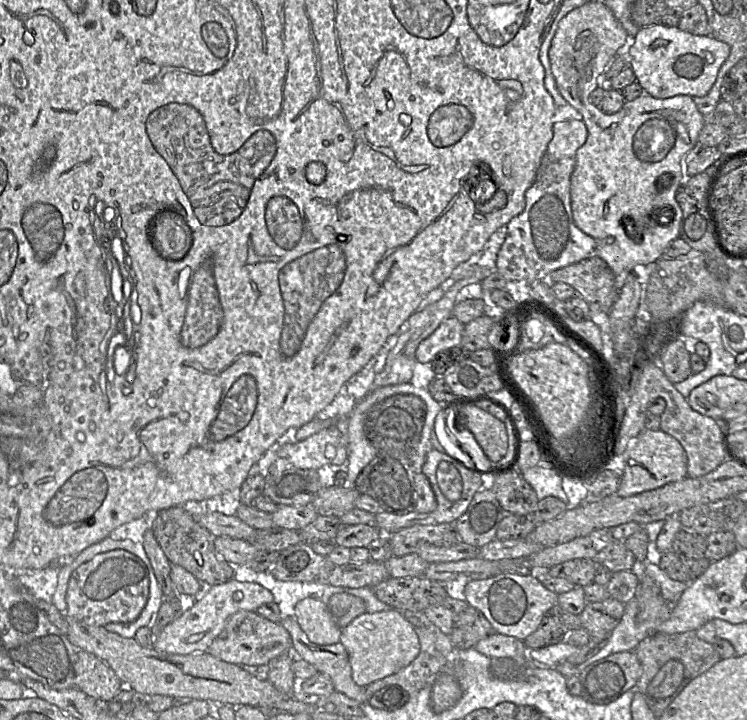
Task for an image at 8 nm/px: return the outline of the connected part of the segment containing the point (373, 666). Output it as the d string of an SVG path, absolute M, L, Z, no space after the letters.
M396 609L365 612L342 629L339 642L345 647L351 665L352 679L366 686L408 666L419 654L418 636L405 616Z

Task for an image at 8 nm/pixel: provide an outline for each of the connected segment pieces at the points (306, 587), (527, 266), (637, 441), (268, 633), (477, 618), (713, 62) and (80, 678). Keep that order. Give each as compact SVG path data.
M246 565L235 567L233 579L239 582L258 583L273 594L273 601L277 603L284 616L294 617L295 605L306 597L316 597L321 588L318 581L301 583L296 581L277 580L271 571L254 571Z
M583 120L553 124L552 140L541 159L533 184L525 192L525 208L506 225L507 235L497 254L497 270L507 281L546 280L550 272L595 255L596 241L574 223L570 200L570 179L576 152L587 136Z
M644 429L637 437L630 440L630 446L623 453L622 478L615 494L628 497L660 488L686 477L687 454L681 444L660 429Z
M240 610L228 618L224 629L212 641L207 652L236 665L265 665L279 655L292 652L292 639L280 623L272 622L256 611Z
M468 605L466 609L454 614L449 637L454 648L468 649L493 633L495 633L494 629L486 617L479 610Z
M659 23L641 27L630 40L626 64L631 67L643 90L654 98L665 99L676 95L702 97L714 84L729 53L729 45L711 36L693 35L678 27Z
M77 651L75 687L96 700L110 701L124 687L115 672L101 659Z

